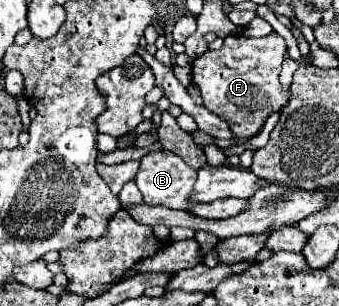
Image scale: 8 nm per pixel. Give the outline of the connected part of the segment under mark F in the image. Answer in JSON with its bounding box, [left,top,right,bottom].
[193,33,291,139]

